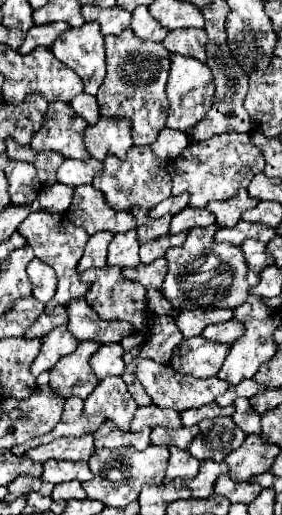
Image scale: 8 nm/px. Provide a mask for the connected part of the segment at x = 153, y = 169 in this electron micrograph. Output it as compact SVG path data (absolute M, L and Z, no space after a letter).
M131 146L125 160L119 160L113 154L109 154L103 160L103 172L101 176L97 174L93 178L93 186L105 194L107 202L115 210L131 210L131 208L149 210L151 206L171 196L171 174L167 172L165 164L167 160L157 158L149 146Z

